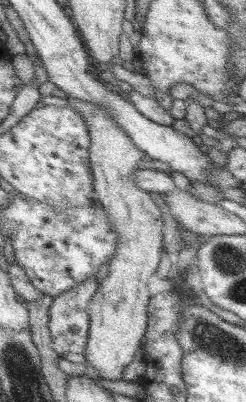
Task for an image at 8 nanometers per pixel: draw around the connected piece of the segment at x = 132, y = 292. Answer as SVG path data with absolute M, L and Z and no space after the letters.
M69 100L84 122L89 125L88 162L93 176L95 197L101 202L112 230L116 233L116 252L109 260L107 276L101 279L88 305L90 319L85 359L95 367L101 379L122 379L124 369L139 351L148 326L147 281L155 273L163 247L161 210L149 192L133 182L133 171L139 169L142 151L133 145L127 134L103 110L93 104Z

